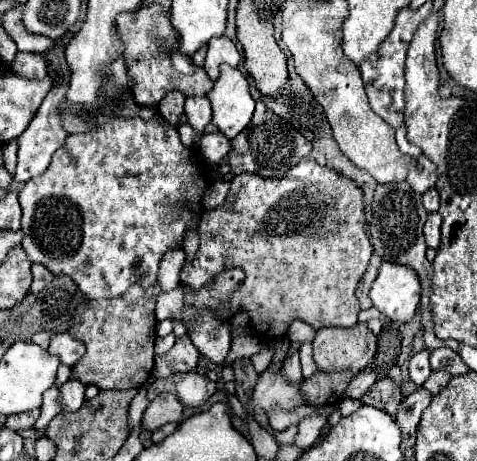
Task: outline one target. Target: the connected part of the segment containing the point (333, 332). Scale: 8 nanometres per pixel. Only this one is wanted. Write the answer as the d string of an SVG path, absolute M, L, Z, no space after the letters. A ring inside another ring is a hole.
M367 323L355 327L325 327L315 331L313 357L321 371L363 371L373 359L377 337L367 329Z

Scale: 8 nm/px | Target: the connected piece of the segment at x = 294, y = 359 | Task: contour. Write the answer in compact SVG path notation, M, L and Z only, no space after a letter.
M293 351L293 353L285 359L283 371L285 371L285 375L287 375L293 383L297 383L297 381L303 379L303 375L301 375L301 363L299 363L299 351Z

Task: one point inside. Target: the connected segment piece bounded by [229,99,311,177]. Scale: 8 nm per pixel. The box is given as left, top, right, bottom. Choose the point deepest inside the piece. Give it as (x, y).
(269, 145)

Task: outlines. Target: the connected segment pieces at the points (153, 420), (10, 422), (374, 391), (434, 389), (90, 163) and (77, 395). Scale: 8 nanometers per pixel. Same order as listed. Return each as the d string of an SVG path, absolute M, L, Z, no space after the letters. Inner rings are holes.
M161 393L147 405L141 425L147 431L157 431L165 423L179 423L183 419L181 413L183 405L179 403L179 399L171 393Z
M39 409L33 411L25 411L25 413L15 413L7 417L5 427L13 429L13 431L21 431L21 429L31 429L35 425L35 419L39 417Z
M383 377L371 387L369 393L365 393L361 397L361 403L383 409L391 417L395 417L397 415L397 405L401 403L401 399L403 399L403 395L401 395L399 385L391 377Z
M433 371L433 373L429 375L429 379L425 381L425 389L427 389L431 395L435 395L435 393L439 393L439 391L449 383L449 379L451 379L451 375L449 375L447 371Z
M171 91L157 105L167 121L161 117L153 121L115 117L101 129L67 137L67 143L53 155L51 167L37 175L37 179L27 181L25 189L19 191L23 209L21 229L25 233L23 249L33 263L45 265L53 275L69 275L93 301L119 297L133 283L157 277L163 255L181 247L183 233L197 227L203 213L191 210L190 205L201 205L207 189L205 167L199 164L195 152L181 143L177 133L183 105L185 95Z
M69 379L65 385L61 385L61 403L63 411L77 411L85 401L85 385L77 379Z

